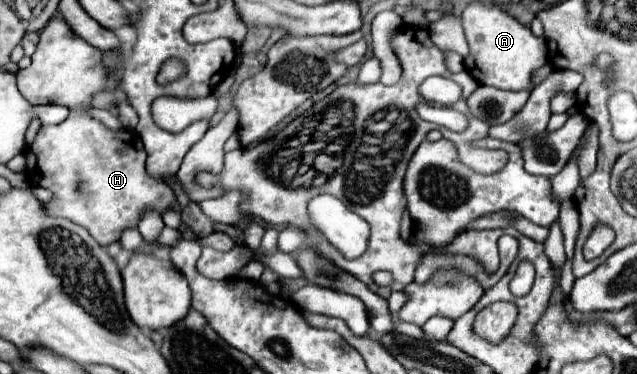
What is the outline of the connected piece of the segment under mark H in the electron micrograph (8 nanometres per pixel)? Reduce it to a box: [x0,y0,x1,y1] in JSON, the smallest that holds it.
[17,16,181,246]

